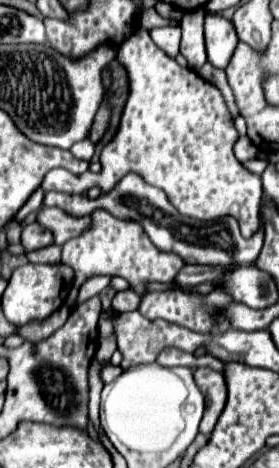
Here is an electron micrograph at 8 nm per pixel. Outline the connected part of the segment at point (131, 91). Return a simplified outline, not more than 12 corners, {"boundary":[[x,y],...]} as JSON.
{"boundary":[[137,28],[118,48],[128,98],[100,174],[42,190],[114,188],[130,170],[180,214],[260,228],[218,88]]}

